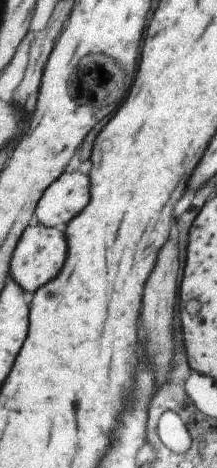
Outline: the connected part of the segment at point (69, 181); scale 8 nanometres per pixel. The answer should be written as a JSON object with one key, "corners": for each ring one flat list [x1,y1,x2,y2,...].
{"corners":[[62,173,58,181,54,181,46,193,42,193,34,217,38,223,46,227,54,227,58,231,64,229,66,221,74,217,88,201,88,179,82,173]]}

